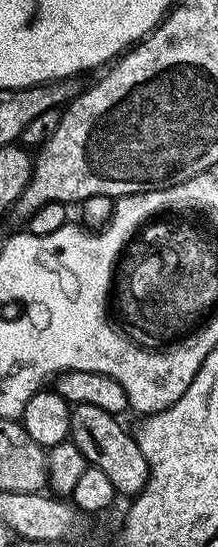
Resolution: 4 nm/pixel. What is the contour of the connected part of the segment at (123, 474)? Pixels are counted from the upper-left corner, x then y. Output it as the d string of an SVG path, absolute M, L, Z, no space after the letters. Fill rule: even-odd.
M76 404L69 412L69 440L77 446L77 450L81 450L90 467L101 470L101 474L109 477L120 497L134 498L146 488L151 466L145 454L141 454L141 446L134 435L126 432L119 420L122 419L116 413L106 412L97 406Z

